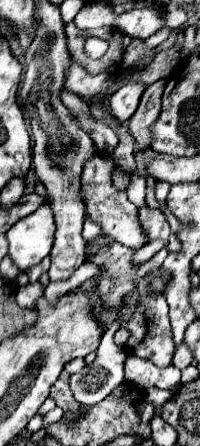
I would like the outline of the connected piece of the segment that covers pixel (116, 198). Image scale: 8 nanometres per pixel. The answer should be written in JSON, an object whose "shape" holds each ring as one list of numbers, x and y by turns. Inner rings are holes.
{"shape":[[95,153,95,157,91,157,89,161,85,161,83,165,83,187,81,187,81,195,87,207,87,215,91,221,99,223,103,227,103,235,113,237,117,243,131,247,131,249,141,249,147,241,145,241,145,233,141,233,141,223,137,221,137,207,127,199,125,191,119,191,113,187,111,181,111,173,115,169,113,157,111,155,103,155,103,153]]}

